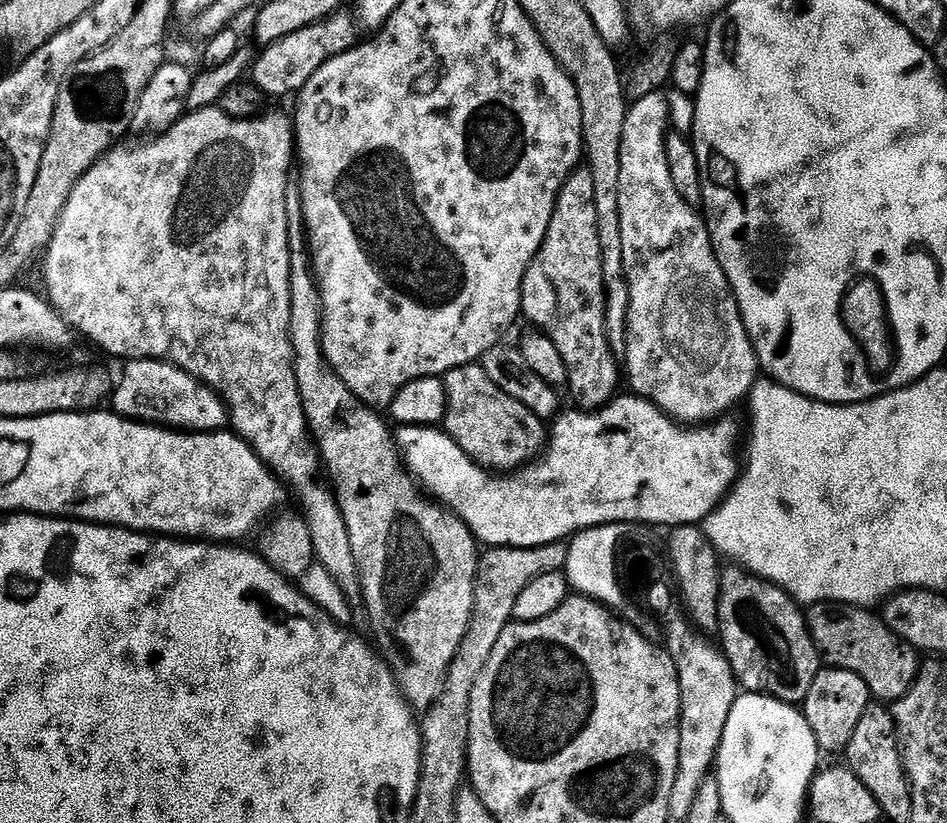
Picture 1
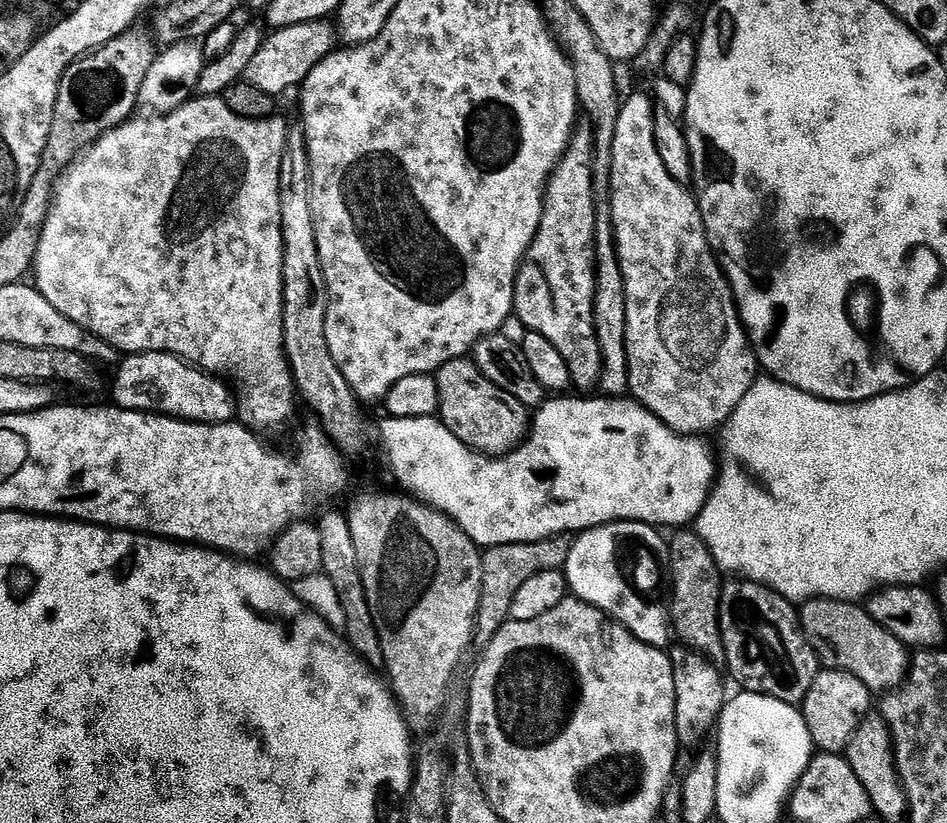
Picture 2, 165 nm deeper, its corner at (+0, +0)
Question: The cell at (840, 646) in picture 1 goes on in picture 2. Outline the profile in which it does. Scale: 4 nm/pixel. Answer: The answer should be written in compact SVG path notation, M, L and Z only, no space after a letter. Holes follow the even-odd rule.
M827 598L809 599L799 609L800 624L804 627L804 636L808 639L808 645L816 651L821 661L830 663L839 671L849 672L858 677L868 689L876 694L884 694L889 690L895 690L904 683L910 667L909 649L886 626L882 626L868 612L867 607L847 600L829 600Z

